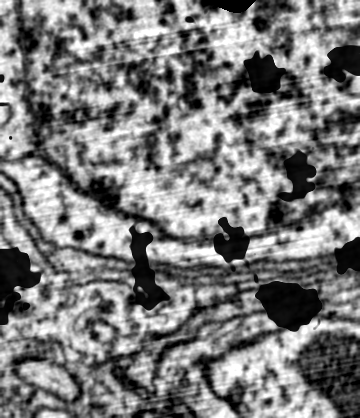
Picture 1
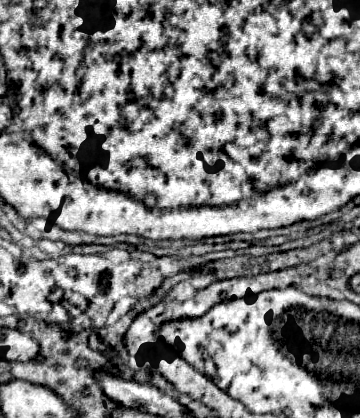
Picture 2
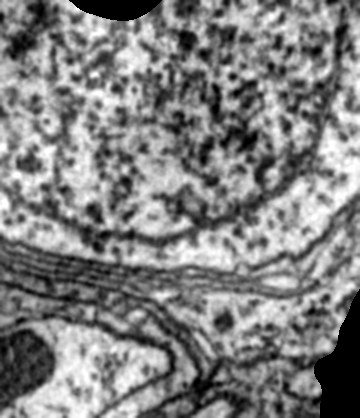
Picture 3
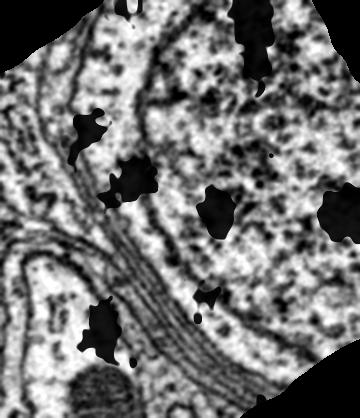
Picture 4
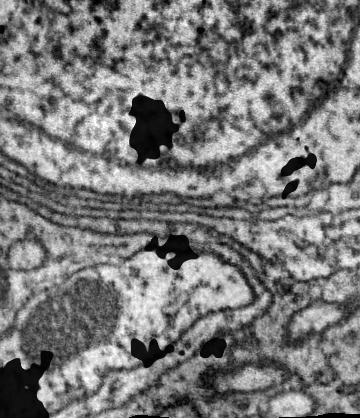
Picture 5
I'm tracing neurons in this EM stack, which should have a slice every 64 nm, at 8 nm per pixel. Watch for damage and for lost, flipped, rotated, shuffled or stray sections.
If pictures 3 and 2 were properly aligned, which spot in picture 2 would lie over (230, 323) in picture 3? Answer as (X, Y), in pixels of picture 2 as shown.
(89, 286)

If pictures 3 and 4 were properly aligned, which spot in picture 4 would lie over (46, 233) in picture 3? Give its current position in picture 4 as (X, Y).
(207, 318)

